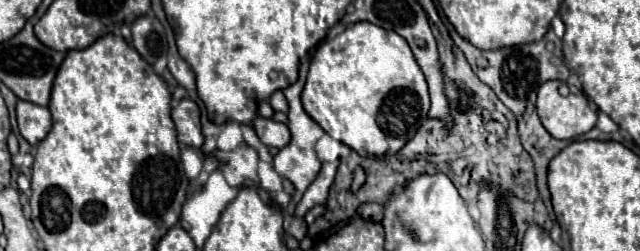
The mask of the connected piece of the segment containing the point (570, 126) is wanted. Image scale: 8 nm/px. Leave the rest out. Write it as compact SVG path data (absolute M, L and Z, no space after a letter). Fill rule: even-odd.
M548 81L540 87L536 109L544 129L554 139L572 141L596 125L598 111L582 93L570 93L568 97L562 97L558 93L558 85L558 81Z

